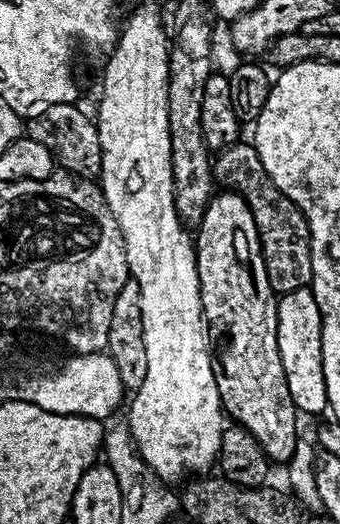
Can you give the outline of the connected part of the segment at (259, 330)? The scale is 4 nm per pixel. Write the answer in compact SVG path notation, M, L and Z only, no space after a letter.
M219 193L205 208L205 216L193 234L203 316L213 343L217 392L223 401L224 411L230 417L232 414L235 417L232 419L255 437L268 459L272 463L287 464L297 448L301 433L295 423L297 411L293 396L289 396L289 384L285 384L285 368L281 368L281 352L277 348L277 296L269 284L267 265L249 204L245 204L240 194Z

